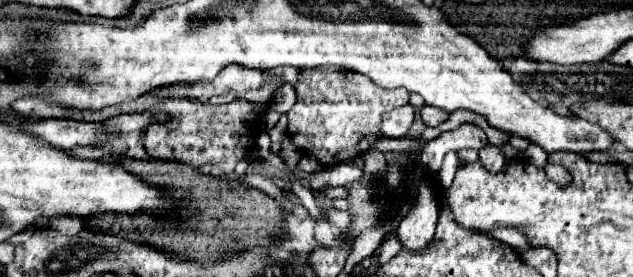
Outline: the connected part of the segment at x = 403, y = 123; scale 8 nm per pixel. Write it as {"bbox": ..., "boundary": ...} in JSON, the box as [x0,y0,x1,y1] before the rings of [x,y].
{"bbox":[381,103,417,137],"boundary":[[[411,103],[385,113],[381,133],[385,137],[403,137],[403,135],[407,135],[411,125],[415,123],[415,113],[417,113],[417,107],[413,107]]]}

